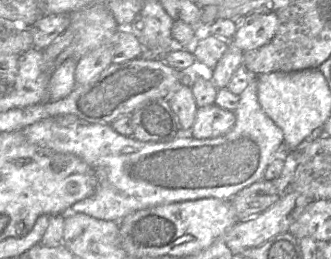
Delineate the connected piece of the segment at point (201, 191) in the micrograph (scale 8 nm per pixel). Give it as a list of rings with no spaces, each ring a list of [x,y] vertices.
[[[257,80],[249,82],[239,95],[237,108],[233,111],[236,121],[233,128],[226,134],[209,139],[195,139],[190,134],[182,133],[170,142],[141,142],[131,137],[117,133],[109,124],[91,124],[81,121],[76,127],[59,126],[55,119],[46,118],[23,129],[27,140],[41,148],[56,153],[73,154],[94,171],[97,186],[95,193],[71,208],[99,220],[119,222],[125,216],[136,211],[159,205],[217,198],[230,200],[240,190],[264,178],[264,172],[270,162],[281,154],[284,145],[284,135],[262,110],[257,97]]]

